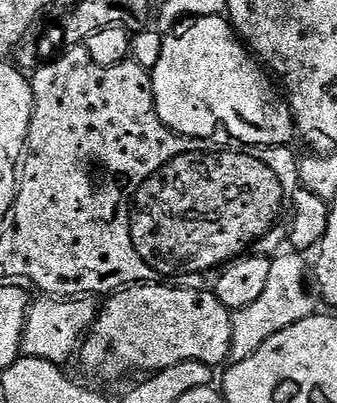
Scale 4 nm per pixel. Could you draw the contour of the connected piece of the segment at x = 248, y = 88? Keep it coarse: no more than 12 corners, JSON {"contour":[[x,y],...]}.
{"contour":[[225,16],[151,64],[155,110],[196,140],[298,139],[288,99]]}

